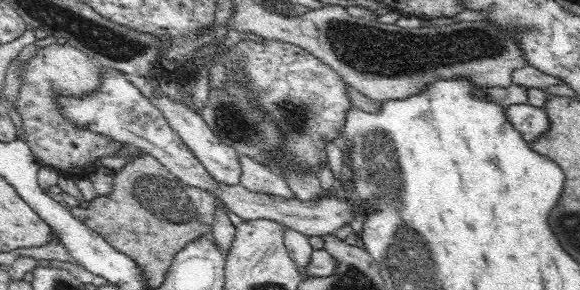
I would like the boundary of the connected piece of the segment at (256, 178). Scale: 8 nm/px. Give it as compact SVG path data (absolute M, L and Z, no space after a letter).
M239 155L241 165L240 184L247 190L259 194L279 196L282 198L294 198L289 184L275 170L267 167L248 156Z

